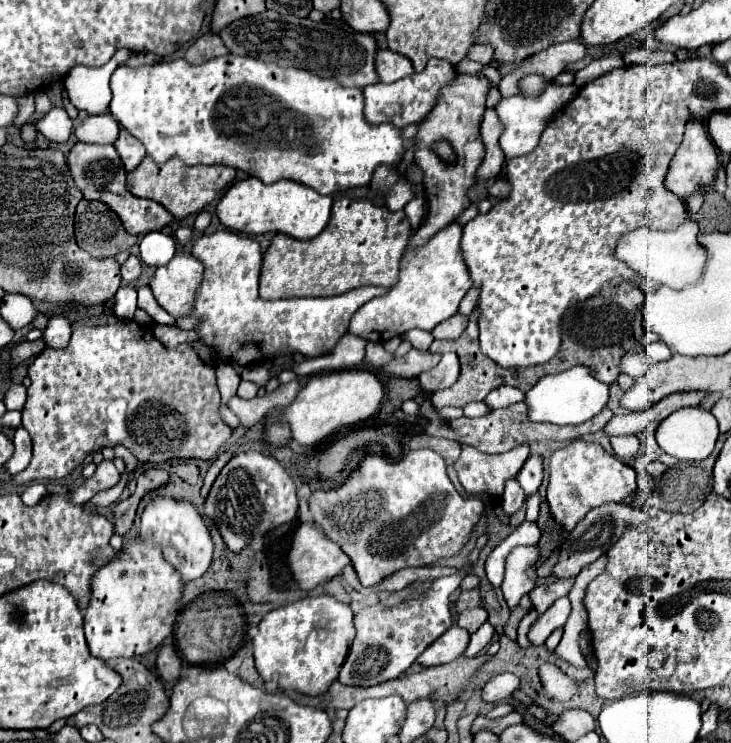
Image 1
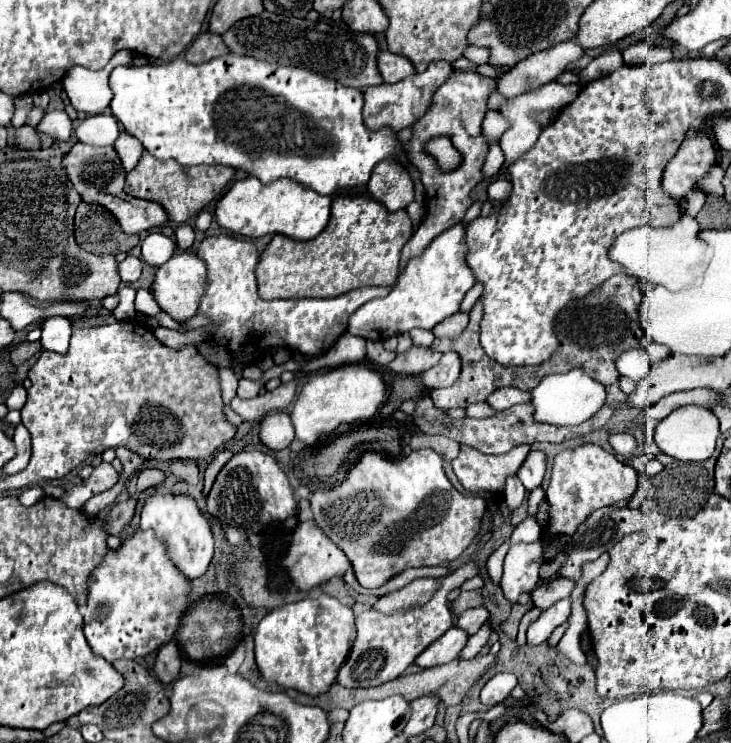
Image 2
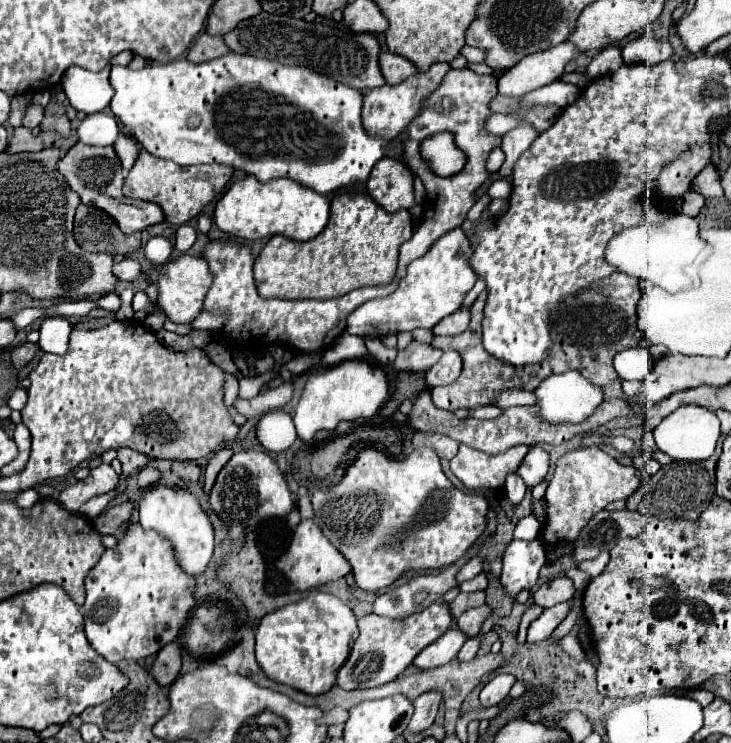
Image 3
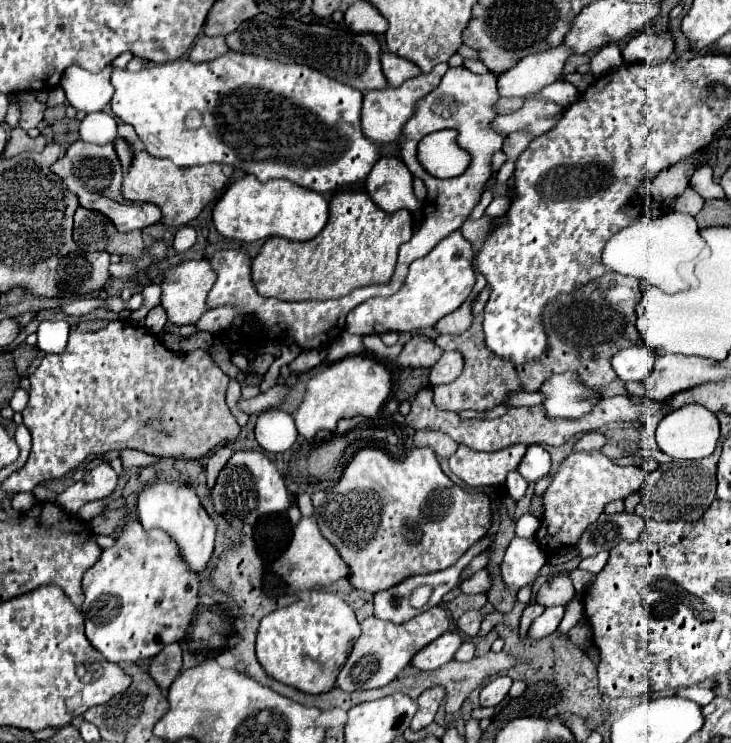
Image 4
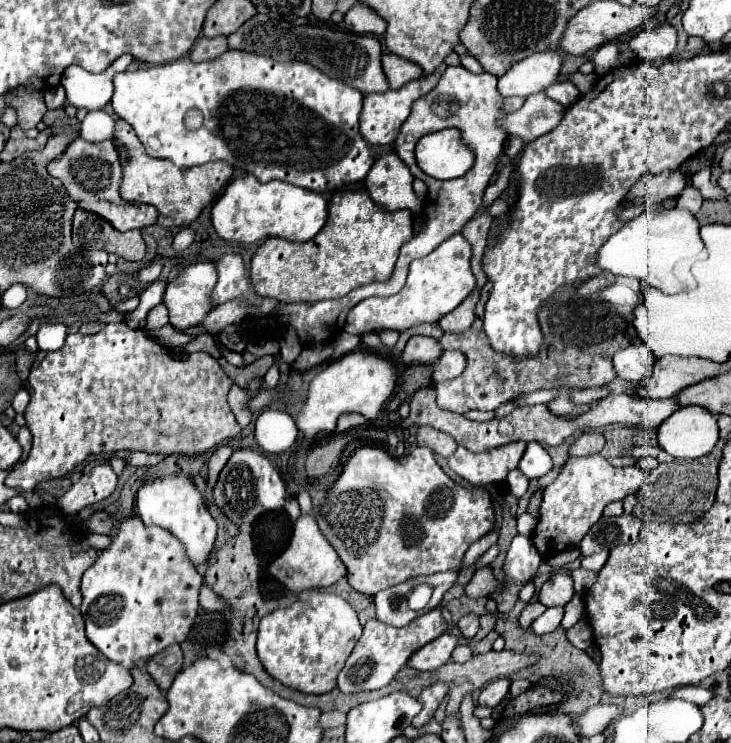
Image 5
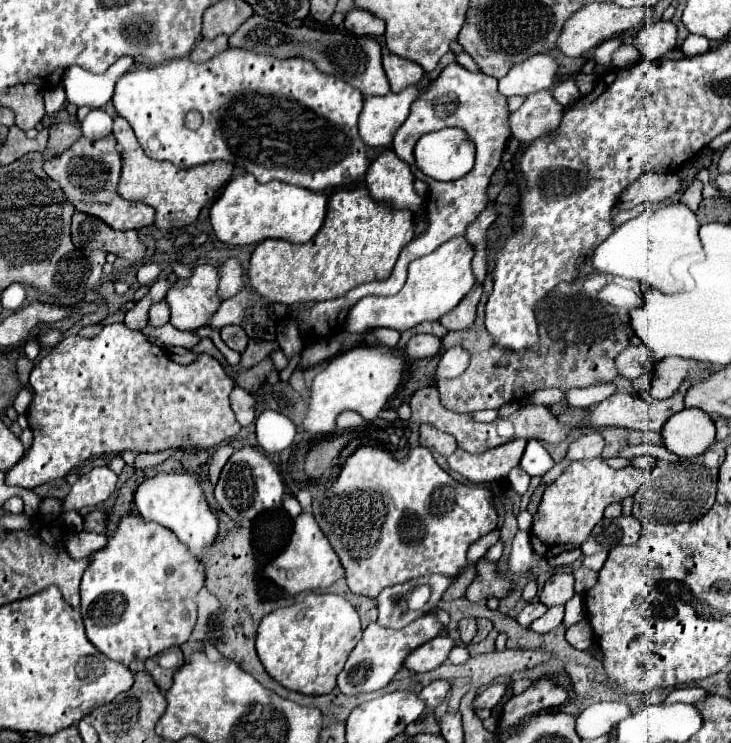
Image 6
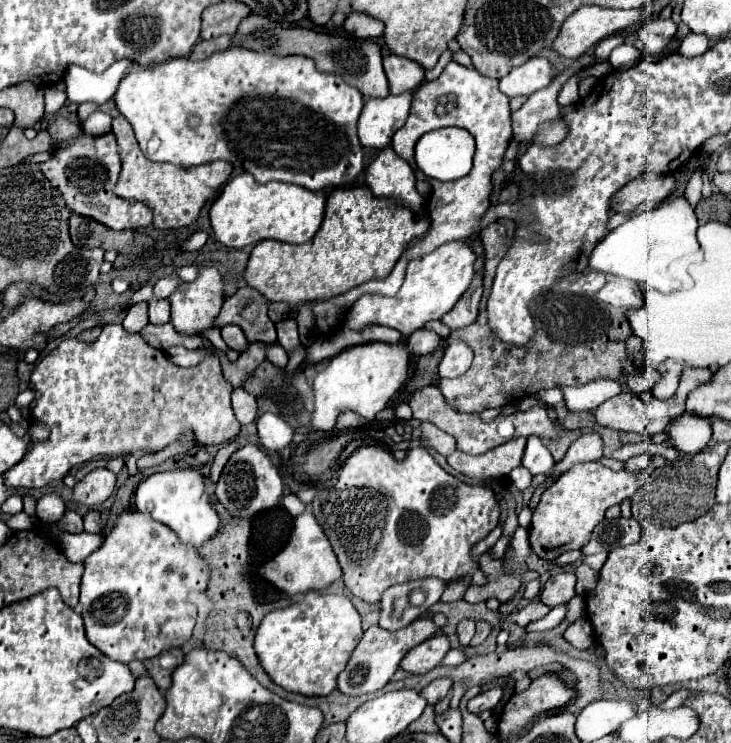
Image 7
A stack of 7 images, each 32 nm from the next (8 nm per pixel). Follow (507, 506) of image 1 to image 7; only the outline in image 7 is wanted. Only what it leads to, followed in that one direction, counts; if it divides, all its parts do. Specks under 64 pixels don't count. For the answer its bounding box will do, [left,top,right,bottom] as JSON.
[510,466,532,490]

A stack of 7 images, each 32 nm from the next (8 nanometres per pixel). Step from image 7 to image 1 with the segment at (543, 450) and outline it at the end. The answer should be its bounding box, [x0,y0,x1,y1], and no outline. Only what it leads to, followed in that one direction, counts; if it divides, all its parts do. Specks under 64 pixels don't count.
[518,454,544,496]

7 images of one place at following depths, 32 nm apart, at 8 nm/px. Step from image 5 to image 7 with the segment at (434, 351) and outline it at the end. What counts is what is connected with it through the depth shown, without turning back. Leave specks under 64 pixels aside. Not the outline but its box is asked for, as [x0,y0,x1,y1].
[408,328,442,356]

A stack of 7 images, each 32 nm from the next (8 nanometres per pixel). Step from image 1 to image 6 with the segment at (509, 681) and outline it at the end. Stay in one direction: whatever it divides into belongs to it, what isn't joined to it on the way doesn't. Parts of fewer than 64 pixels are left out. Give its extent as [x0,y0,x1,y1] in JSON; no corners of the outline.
[472,684,506,710]

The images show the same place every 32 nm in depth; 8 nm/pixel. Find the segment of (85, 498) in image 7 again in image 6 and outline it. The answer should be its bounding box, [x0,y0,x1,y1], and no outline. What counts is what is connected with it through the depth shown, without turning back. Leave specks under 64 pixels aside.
[64,466,116,512]

